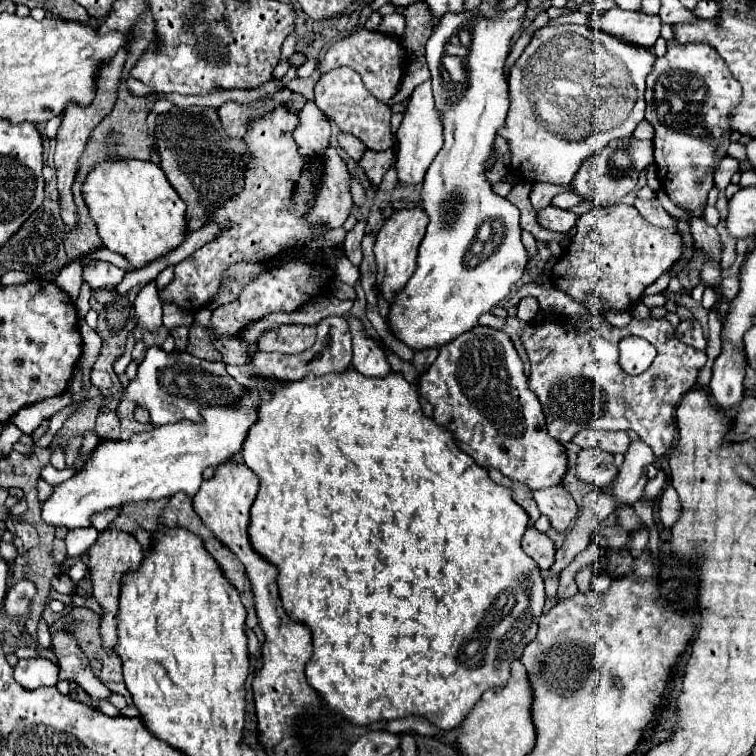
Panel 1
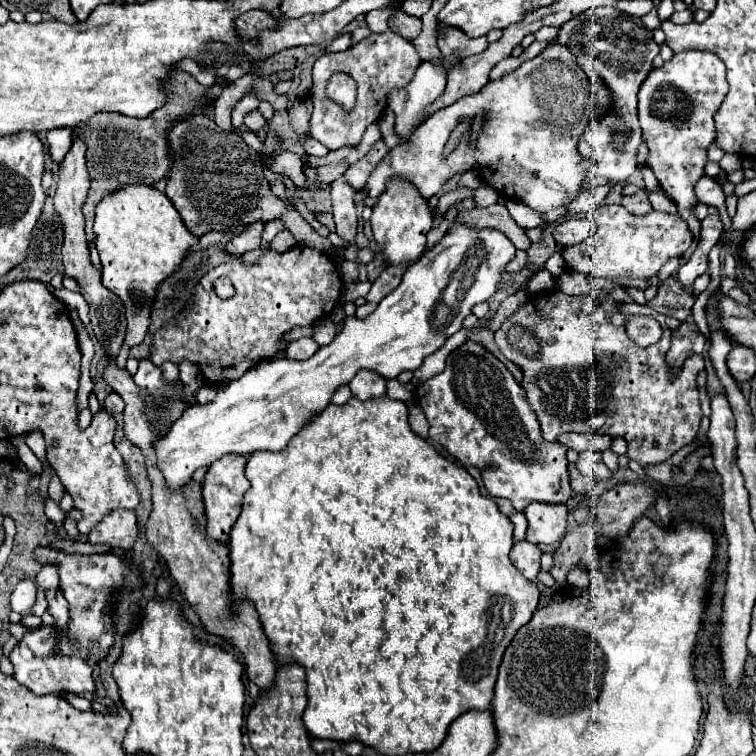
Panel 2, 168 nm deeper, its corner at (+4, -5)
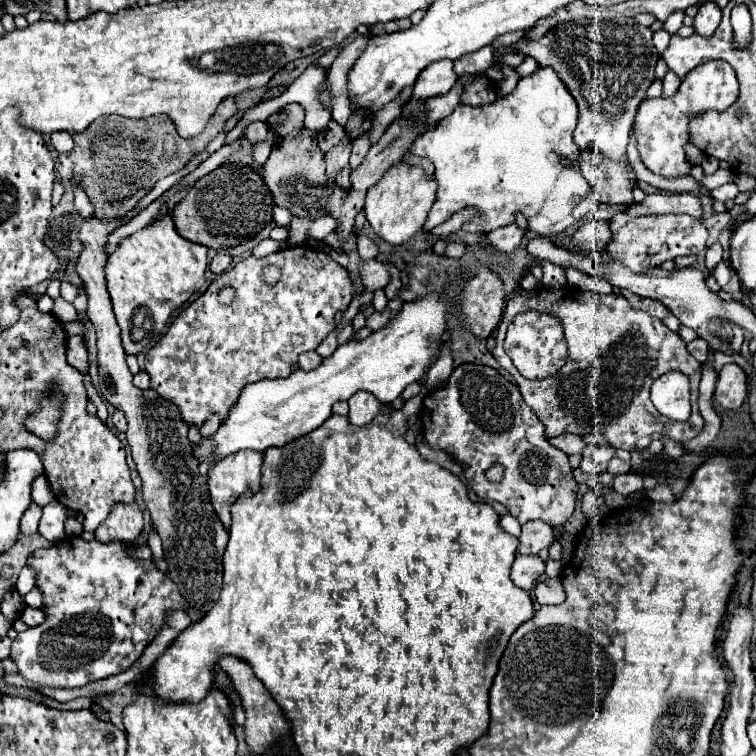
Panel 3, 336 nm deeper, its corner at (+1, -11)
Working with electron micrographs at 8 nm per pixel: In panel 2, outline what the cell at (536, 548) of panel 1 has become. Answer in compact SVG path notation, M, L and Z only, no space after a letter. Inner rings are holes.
M515 542L511 552L509 552L509 560L513 562L513 566L531 582L537 580L537 572L539 572L539 560L541 560L541 550L531 544L531 542Z

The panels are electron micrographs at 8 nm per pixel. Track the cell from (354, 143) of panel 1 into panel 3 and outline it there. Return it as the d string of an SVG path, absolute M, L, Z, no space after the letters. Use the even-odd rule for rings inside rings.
M252 122L252 124L248 124L246 126L246 132L244 132L244 136L250 140L250 142L272 142L276 136L272 134L272 130L268 130L266 128L266 124L264 122Z

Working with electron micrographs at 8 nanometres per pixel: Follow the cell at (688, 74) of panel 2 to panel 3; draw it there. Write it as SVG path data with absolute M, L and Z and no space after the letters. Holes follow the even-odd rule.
M720 60L704 62L696 66L682 80L680 88L670 98L648 98L640 104L636 122L634 122L634 138L644 166L664 178L684 178L690 176L694 164L688 160L686 146L690 144L690 122L696 116L702 116L708 110L728 110L738 100L738 80L734 70Z

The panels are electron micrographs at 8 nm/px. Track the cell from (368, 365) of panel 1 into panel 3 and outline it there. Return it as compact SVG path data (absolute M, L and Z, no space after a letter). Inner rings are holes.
M356 392L356 394L348 400L348 404L350 404L348 420L350 420L352 424L358 424L358 426L368 424L376 414L380 414L380 410L382 410L382 406L384 406L384 404L380 404L370 392Z

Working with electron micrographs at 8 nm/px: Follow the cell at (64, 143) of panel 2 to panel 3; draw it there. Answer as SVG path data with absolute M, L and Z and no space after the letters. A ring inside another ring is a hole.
M52 132L52 144L54 144L54 148L60 156L70 154L72 148L74 148L72 134L68 134L68 132Z

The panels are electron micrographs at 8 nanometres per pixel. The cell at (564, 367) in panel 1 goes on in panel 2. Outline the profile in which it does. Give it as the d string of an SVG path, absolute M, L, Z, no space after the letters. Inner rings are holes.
M551 290L545 294L531 296L495 332L495 344L499 346L503 356L515 362L523 370L521 386L527 392L529 406L539 418L545 440L553 442L563 432L597 432L613 438L621 436L627 440L627 446L631 448L631 460L639 462L641 466L655 466L669 460L677 450L681 450L683 446L691 444L697 438L703 414L699 408L699 392L695 386L695 378L697 372L703 370L703 356L701 354L687 356L683 370L677 374L675 380L671 380L665 364L665 352L671 346L671 330L665 326L665 316L659 314L659 324L663 328L661 340L657 344L641 348L629 340L625 332L625 318L619 310L619 308L635 308L635 306L641 304L637 304L629 296L619 300L613 298L611 294L567 296L563 292ZM513 322L517 322L519 326L529 326L529 330L537 334L543 346L541 358L525 358L523 354L517 354L517 350L509 346L509 342L505 342L505 330L509 330Z

